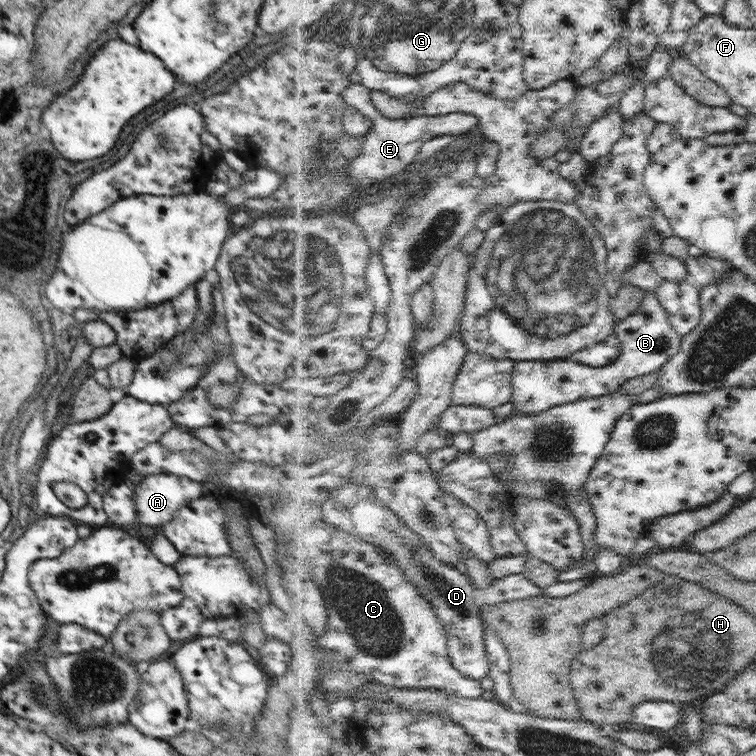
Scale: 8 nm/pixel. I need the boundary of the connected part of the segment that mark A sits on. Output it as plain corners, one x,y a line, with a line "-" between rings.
175,474
146,475
132,489
138,521
143,527
166,525
179,508
203,494
203,483

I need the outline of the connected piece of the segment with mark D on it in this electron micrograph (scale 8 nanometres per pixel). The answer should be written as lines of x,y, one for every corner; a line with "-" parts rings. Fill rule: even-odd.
347,482
345,486
340,486
333,492
330,499
320,502
316,513
318,512
322,512
318,516
324,516
321,519
326,522
385,548
397,560
399,567
407,574
408,580
431,598
438,616
448,631
449,653
454,667
466,676
481,681
491,674
483,607
477,601
477,586
468,571
442,560
423,536
407,526
392,508
388,508
385,501
380,500
371,486
360,485
359,482

